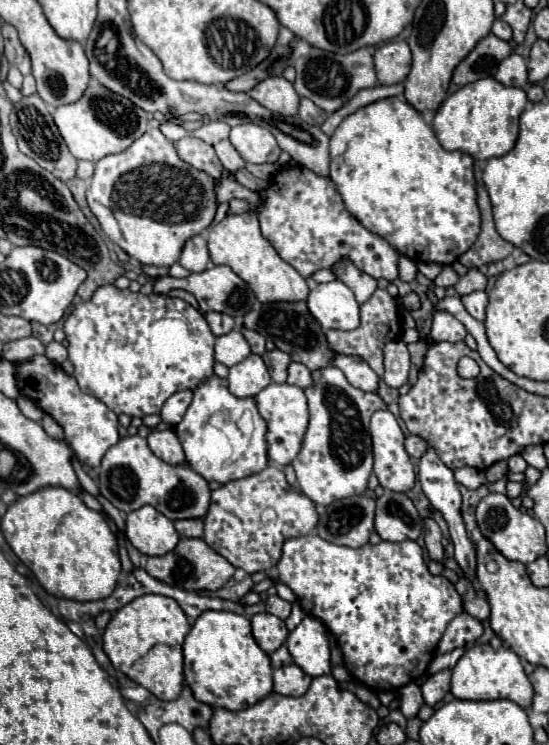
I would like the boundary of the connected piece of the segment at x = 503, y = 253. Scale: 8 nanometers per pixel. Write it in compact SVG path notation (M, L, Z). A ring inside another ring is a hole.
M483 186L477 188L477 204L481 210L481 234L477 242L459 258L459 262L467 268L479 268L483 264L491 264L497 260L507 258L515 246L507 240L503 240L493 224L493 212L491 212L491 202L489 194Z

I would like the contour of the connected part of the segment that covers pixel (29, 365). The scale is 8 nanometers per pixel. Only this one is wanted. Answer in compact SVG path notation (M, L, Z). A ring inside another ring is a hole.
M35 356L23 364L17 366L17 380L19 380L19 390L27 398L33 398L43 412L53 416L63 432L65 432L65 442L71 446L75 456L87 464L89 468L97 468L101 464L103 454L119 442L117 434L117 414L103 406L97 398L91 398L89 394L83 394L79 390L79 384L75 382L73 376L67 376L59 366L55 366L47 356Z

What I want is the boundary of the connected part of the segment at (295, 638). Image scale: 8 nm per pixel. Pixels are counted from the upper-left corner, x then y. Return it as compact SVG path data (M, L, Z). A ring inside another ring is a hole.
M305 616L301 620L301 624L289 634L287 648L293 656L293 662L305 674L315 678L331 672L327 628L315 616Z

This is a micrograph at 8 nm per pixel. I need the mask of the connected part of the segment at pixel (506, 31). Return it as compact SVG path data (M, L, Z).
M497 18L497 20L493 22L491 34L495 34L495 36L501 38L501 40L511 40L511 28L509 28L509 24L503 22L501 18Z

